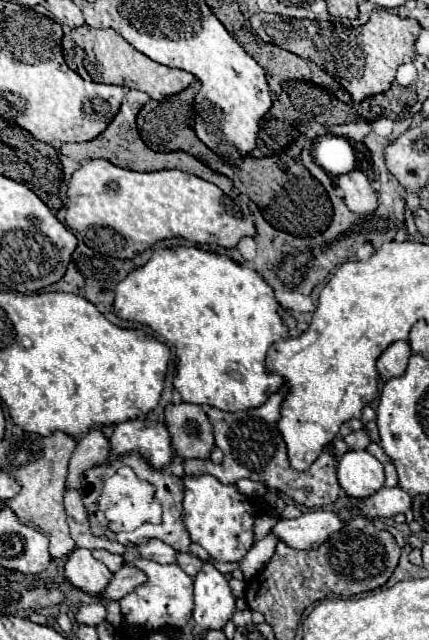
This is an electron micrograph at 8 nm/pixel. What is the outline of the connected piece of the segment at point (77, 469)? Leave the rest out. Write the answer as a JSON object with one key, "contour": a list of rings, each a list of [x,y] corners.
{"contour":[[[99,429],[87,431],[87,433],[79,439],[77,449],[75,449],[73,457],[71,457],[69,475],[67,475],[67,487],[79,489],[79,481],[81,481],[83,473],[85,473],[87,469],[91,469],[93,465],[105,463],[107,457],[109,457],[109,451],[111,451],[109,439],[107,439]]]}

